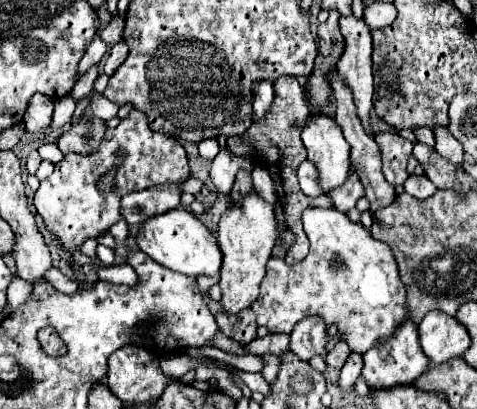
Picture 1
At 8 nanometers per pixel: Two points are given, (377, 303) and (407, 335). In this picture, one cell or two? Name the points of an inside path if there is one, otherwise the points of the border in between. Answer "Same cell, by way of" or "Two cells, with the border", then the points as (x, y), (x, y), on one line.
Two cells, with the border (362, 355), (377, 345), (379, 341), (393, 337), (394, 332), (399, 327), (402, 327), (402, 324), (409, 321)

